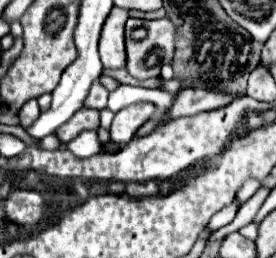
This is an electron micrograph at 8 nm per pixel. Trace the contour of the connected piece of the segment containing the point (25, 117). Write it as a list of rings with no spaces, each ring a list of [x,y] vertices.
[[[32,98],[32,100],[28,100],[28,102],[20,108],[20,114],[18,114],[20,126],[26,128],[28,124],[32,124],[32,120],[34,120],[36,116],[40,116],[40,108],[38,108],[38,102]]]

